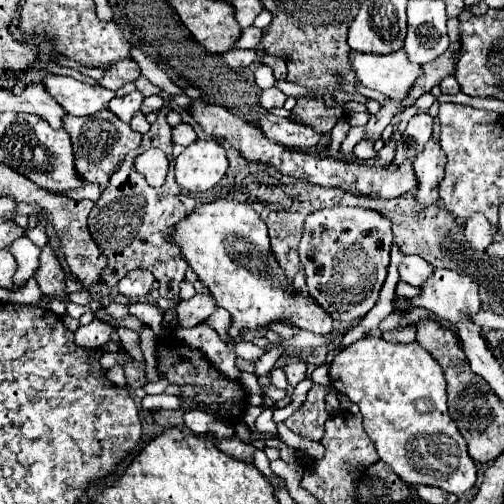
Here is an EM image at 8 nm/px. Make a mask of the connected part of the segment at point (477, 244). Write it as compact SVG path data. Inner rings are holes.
M473 214L465 224L465 238L473 250L485 250L493 242L495 234L497 226L493 226L483 214Z

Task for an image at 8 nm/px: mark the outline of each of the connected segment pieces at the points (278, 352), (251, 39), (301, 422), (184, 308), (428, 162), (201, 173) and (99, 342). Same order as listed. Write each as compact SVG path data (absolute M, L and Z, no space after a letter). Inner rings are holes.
M273 346L271 350L267 350L267 352L259 358L259 362L255 364L255 374L257 374L257 376L263 376L263 374L267 374L269 370L273 370L275 364L277 364L277 360L279 360L283 354L285 354L283 346Z
M249 26L249 28L245 28L241 32L241 38L237 40L235 46L239 46L239 48L257 48L261 38L263 38L263 32L259 28L255 28L255 26Z
M315 384L313 390L307 394L305 404L284 421L284 424L294 433L307 437L313 441L321 440L325 432L325 422L330 414L326 410L325 394L337 390L332 385L321 386Z
M195 294L195 298L179 302L179 306L177 306L179 324L183 328L193 328L193 326L205 322L215 312L215 308L217 308L217 304L213 302L211 294Z
M431 138L413 162L419 180L419 190L415 198L421 206L429 206L439 200L439 184L445 176L445 164L447 164L447 156L441 150L439 140Z
M195 140L175 158L175 182L185 192L207 192L217 186L229 166L223 144Z
M93 320L91 324L77 328L75 344L81 348L101 348L109 342L109 336L111 336L111 326L101 320Z

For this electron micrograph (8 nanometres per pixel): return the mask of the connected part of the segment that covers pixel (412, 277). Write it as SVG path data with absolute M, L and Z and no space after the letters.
M405 256L397 270L399 270L401 282L407 282L411 286L421 286L421 282L429 278L429 272L433 272L433 268L427 266L427 262L417 256Z

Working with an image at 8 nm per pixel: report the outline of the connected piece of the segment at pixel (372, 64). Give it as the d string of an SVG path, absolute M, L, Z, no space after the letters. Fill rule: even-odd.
M351 50L349 60L357 80L387 98L405 98L409 86L413 86L415 78L421 76L421 66L409 62L405 50L389 54Z

